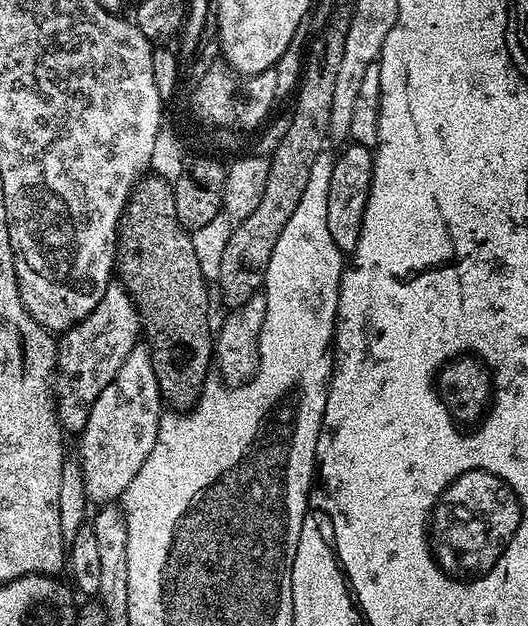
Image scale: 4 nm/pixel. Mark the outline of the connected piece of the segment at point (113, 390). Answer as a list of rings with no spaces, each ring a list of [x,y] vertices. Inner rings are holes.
[[[140,342],[131,351],[131,356],[125,358],[113,382],[101,390],[101,398],[93,402],[93,410],[89,410],[89,418],[77,436],[77,459],[84,474],[85,494],[92,505],[107,506],[118,501],[129,482],[133,482],[137,470],[145,466],[145,458],[149,458],[149,450],[153,450],[157,442],[159,404],[161,408],[151,349]]]

